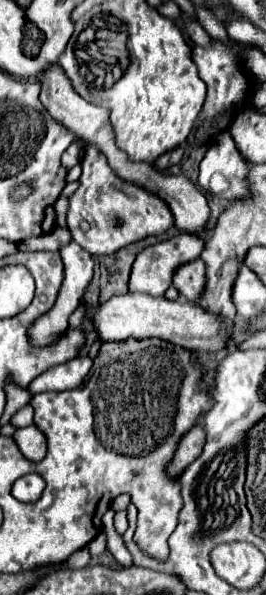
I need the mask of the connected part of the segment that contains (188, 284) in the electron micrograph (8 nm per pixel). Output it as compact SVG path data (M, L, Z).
M194 259L194 261L188 261L188 263L180 265L172 275L172 285L188 301L196 301L202 293L202 285L204 285L202 259Z

